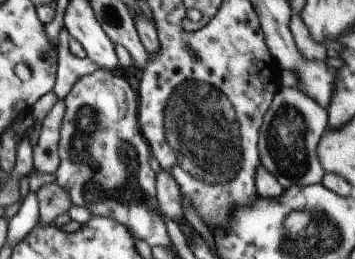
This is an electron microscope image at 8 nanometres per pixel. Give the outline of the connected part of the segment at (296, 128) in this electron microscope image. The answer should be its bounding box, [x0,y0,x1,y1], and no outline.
[259,85,326,188]

